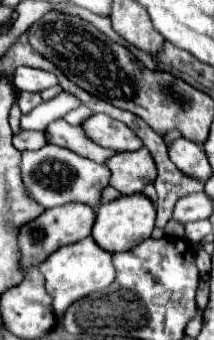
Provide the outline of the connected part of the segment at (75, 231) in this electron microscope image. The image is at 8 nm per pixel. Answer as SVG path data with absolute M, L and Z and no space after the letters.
M62 205L58 209L46 209L42 213L42 217L28 223L20 231L18 247L20 247L20 253L22 253L24 269L28 269L30 265L40 265L58 247L70 245L70 243L76 243L76 241L88 237L90 231L92 231L94 219L96 219L96 211L90 209L90 205Z

